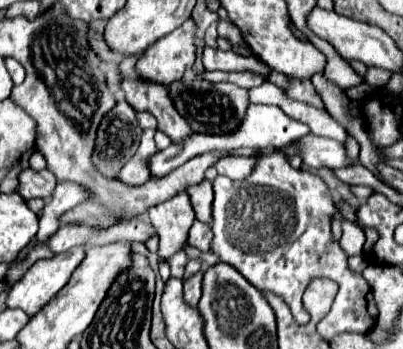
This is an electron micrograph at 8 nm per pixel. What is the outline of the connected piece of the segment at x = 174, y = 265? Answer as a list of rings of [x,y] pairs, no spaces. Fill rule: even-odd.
[[[178,251],[172,259],[170,259],[170,271],[172,271],[172,277],[178,277],[182,279],[182,273],[184,273],[184,265],[186,265],[188,257],[184,251]]]

